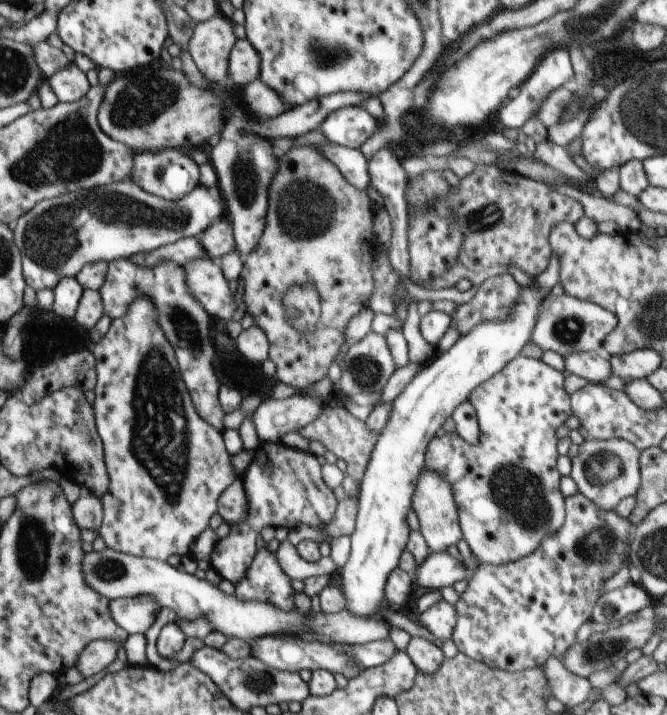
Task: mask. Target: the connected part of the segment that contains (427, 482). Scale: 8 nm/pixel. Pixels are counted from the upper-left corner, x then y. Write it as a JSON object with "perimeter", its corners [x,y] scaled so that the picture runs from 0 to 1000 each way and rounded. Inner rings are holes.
{"perimeter":[[[633,657],[618,694],[616,708],[627,720],[630,744],[645,773],[669,772],[675,764],[693,755],[693,741],[687,733],[687,713],[684,713],[684,702],[678,694],[678,680],[669,674],[663,663],[651,657]]]}

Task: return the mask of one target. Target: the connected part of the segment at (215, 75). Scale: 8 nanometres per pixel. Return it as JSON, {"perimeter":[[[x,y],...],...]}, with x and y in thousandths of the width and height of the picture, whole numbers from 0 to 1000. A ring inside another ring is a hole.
{"perimeter":[[[327,17],[315,28],[297,32],[283,57],[282,73],[300,102],[313,113],[343,113],[345,73],[355,59],[352,32]]]}

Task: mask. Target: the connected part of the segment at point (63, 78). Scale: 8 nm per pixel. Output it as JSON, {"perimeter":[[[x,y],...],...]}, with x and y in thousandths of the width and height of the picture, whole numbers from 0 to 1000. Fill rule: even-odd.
{"perimeter":[[[111,87],[102,90],[99,95],[87,98],[81,106],[72,110],[72,117],[87,141],[93,144],[115,143],[135,126],[129,102],[123,101],[120,95],[114,95]]]}

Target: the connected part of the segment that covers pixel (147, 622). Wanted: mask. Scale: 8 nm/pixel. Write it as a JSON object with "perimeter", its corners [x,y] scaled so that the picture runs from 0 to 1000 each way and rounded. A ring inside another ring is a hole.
{"perimeter":[[[222,834],[165,839],[163,849],[171,870],[175,870],[192,888],[217,887],[231,873],[237,856],[243,853]]]}

